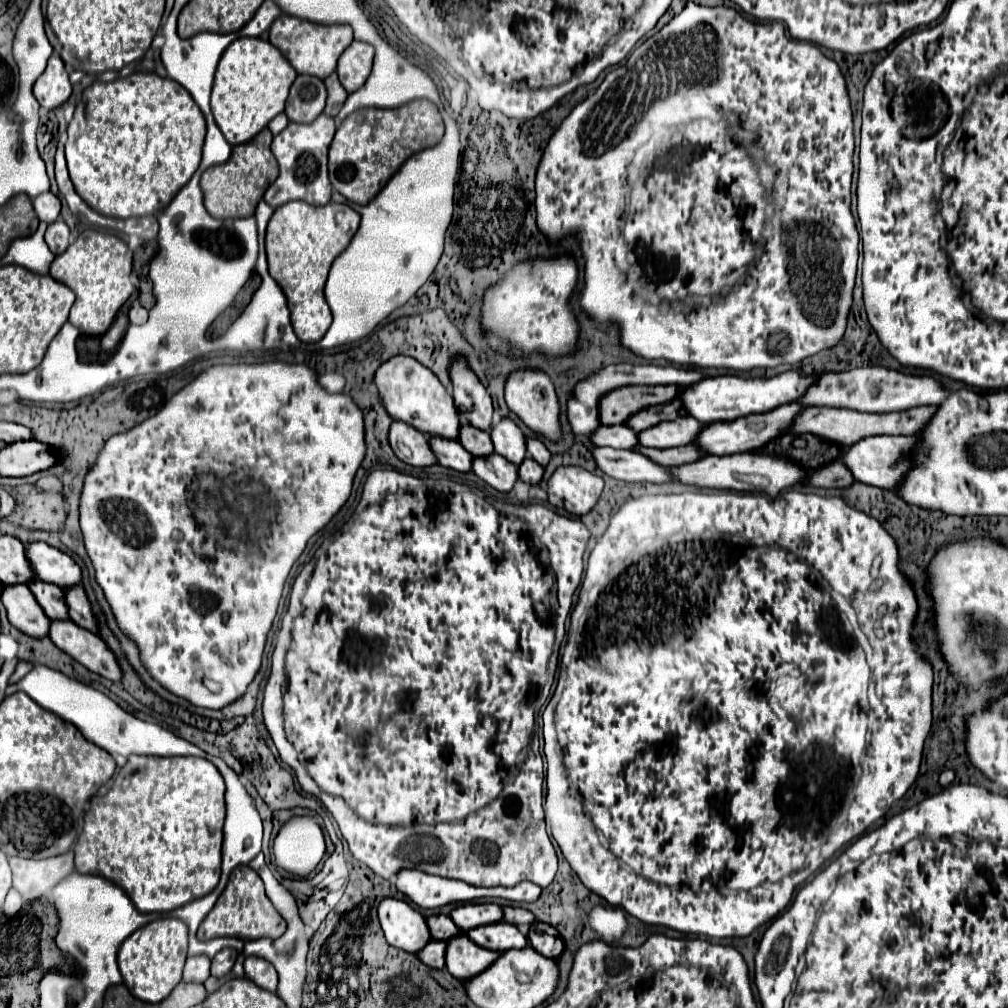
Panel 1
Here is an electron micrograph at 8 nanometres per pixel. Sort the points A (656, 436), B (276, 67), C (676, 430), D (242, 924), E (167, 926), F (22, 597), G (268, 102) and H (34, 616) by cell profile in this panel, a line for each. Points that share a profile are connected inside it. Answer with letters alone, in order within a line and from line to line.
A C
B G
D
E
F H

